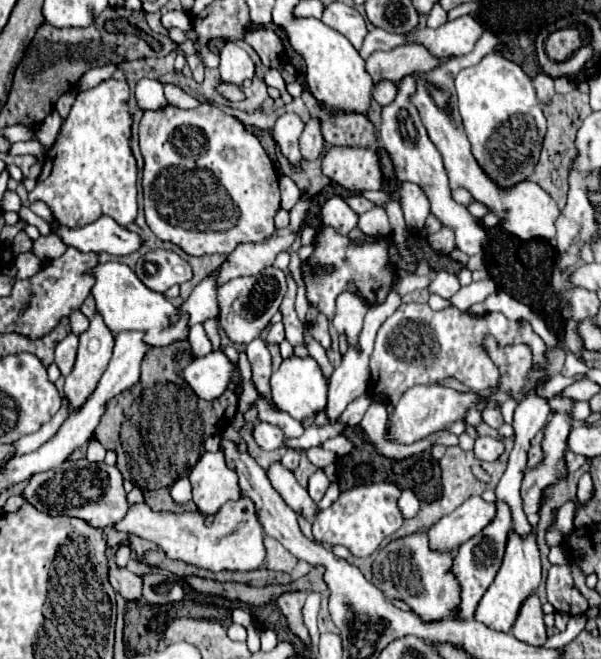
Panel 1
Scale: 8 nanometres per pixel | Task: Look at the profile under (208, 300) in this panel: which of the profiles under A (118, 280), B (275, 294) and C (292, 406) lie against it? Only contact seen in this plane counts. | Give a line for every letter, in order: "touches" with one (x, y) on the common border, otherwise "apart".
A: touches (188, 315)
B: touches (217, 303)
C: apart

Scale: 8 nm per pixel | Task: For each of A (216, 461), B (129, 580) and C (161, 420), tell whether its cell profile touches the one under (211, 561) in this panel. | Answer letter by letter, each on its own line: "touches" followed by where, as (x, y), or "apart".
A: touches (224, 503)
B: apart
C: touches (162, 511)

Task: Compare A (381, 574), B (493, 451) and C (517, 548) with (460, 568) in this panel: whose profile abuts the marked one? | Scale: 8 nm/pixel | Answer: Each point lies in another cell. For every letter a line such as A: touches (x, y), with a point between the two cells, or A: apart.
A: touches (458, 582)
B: apart
C: touches (494, 576)

